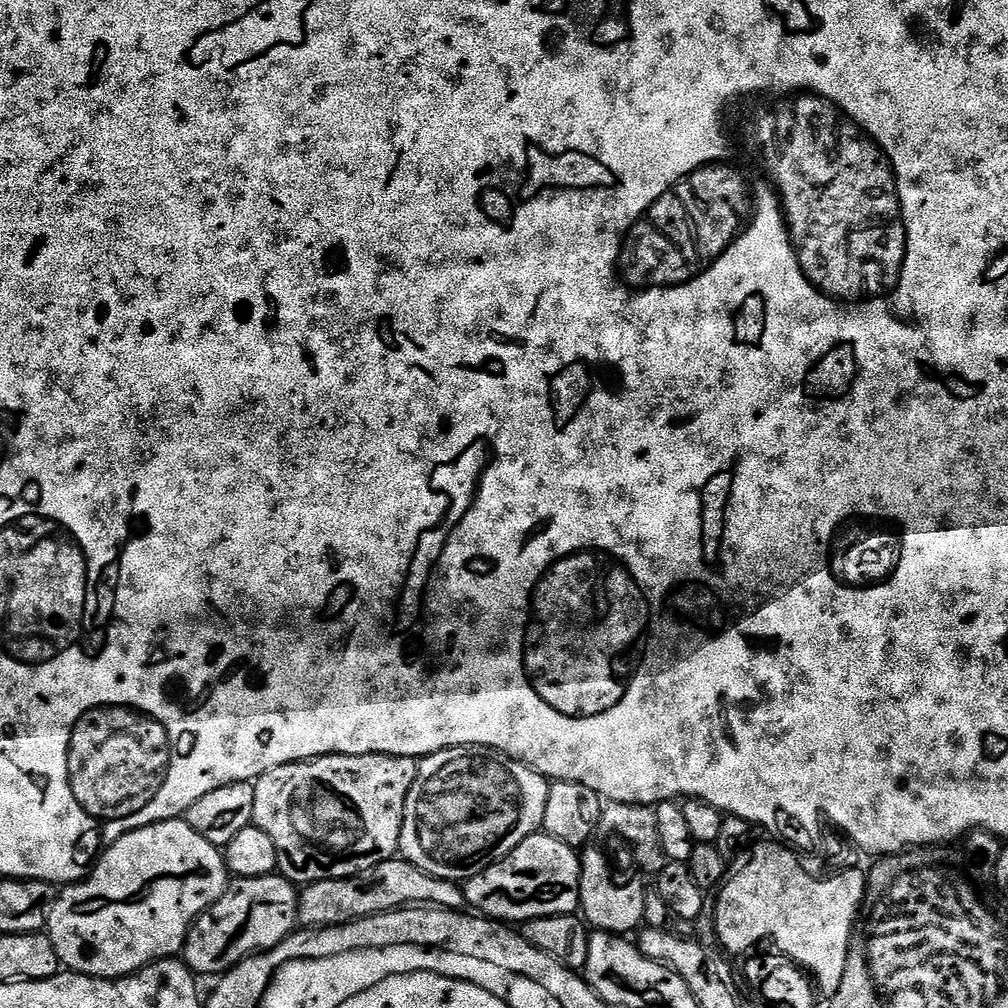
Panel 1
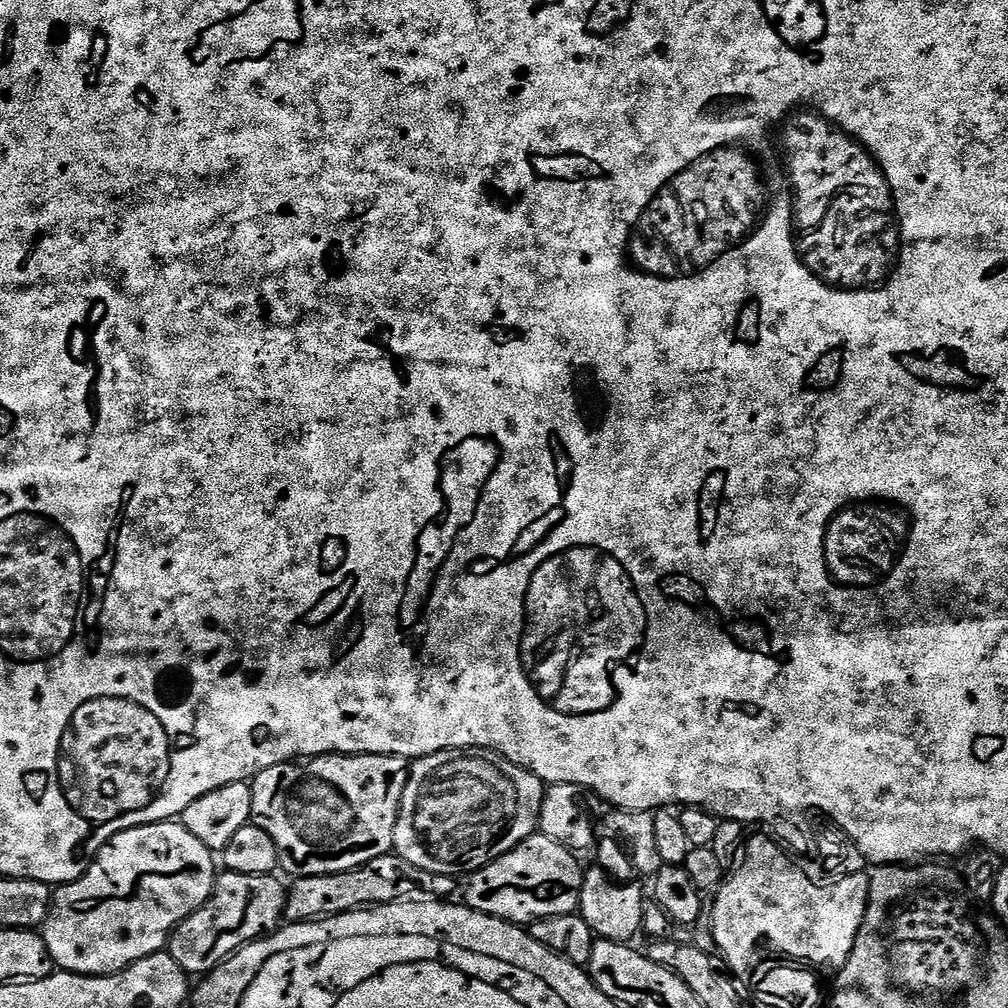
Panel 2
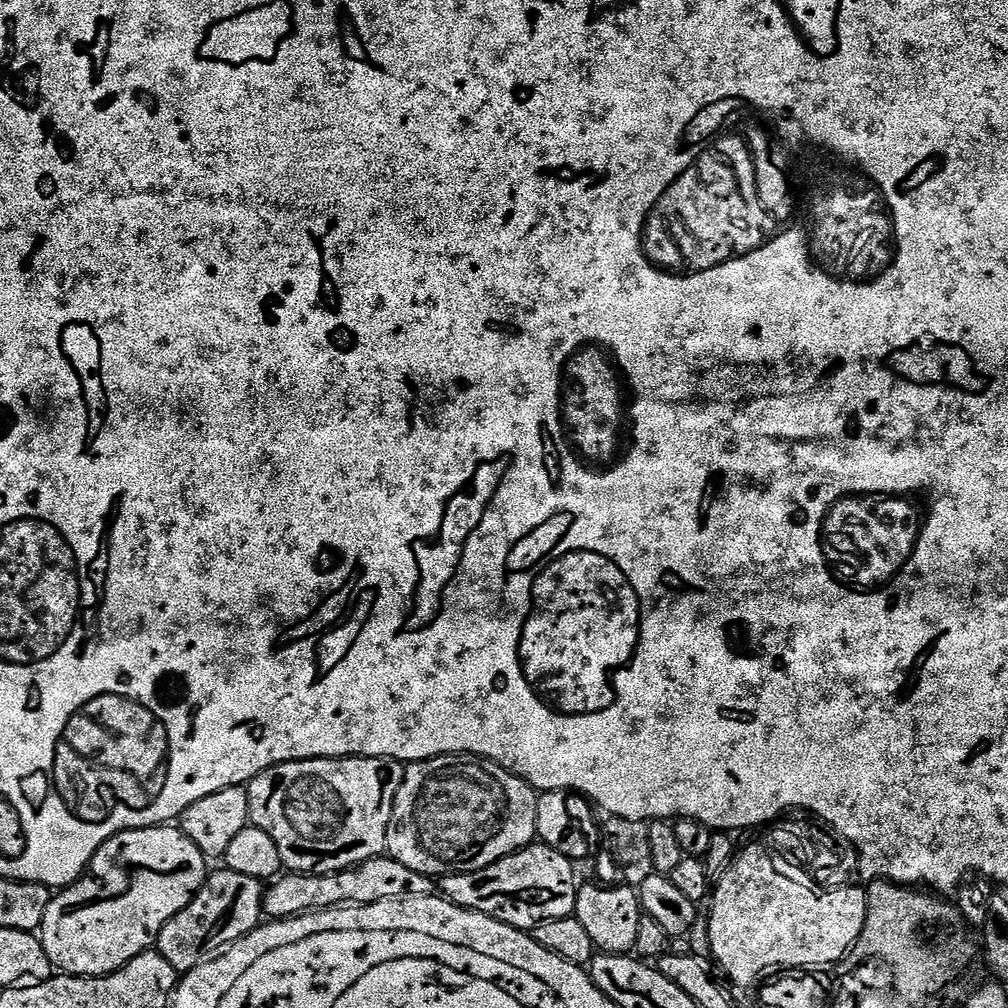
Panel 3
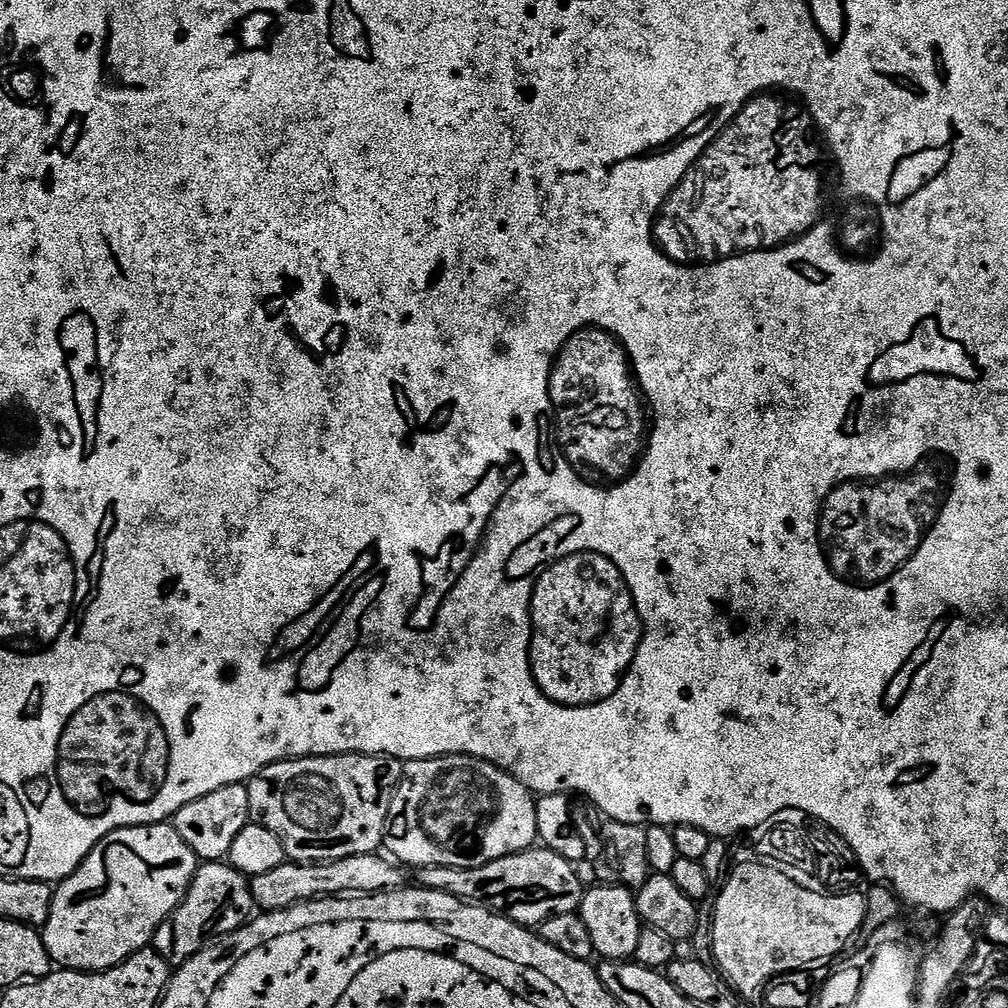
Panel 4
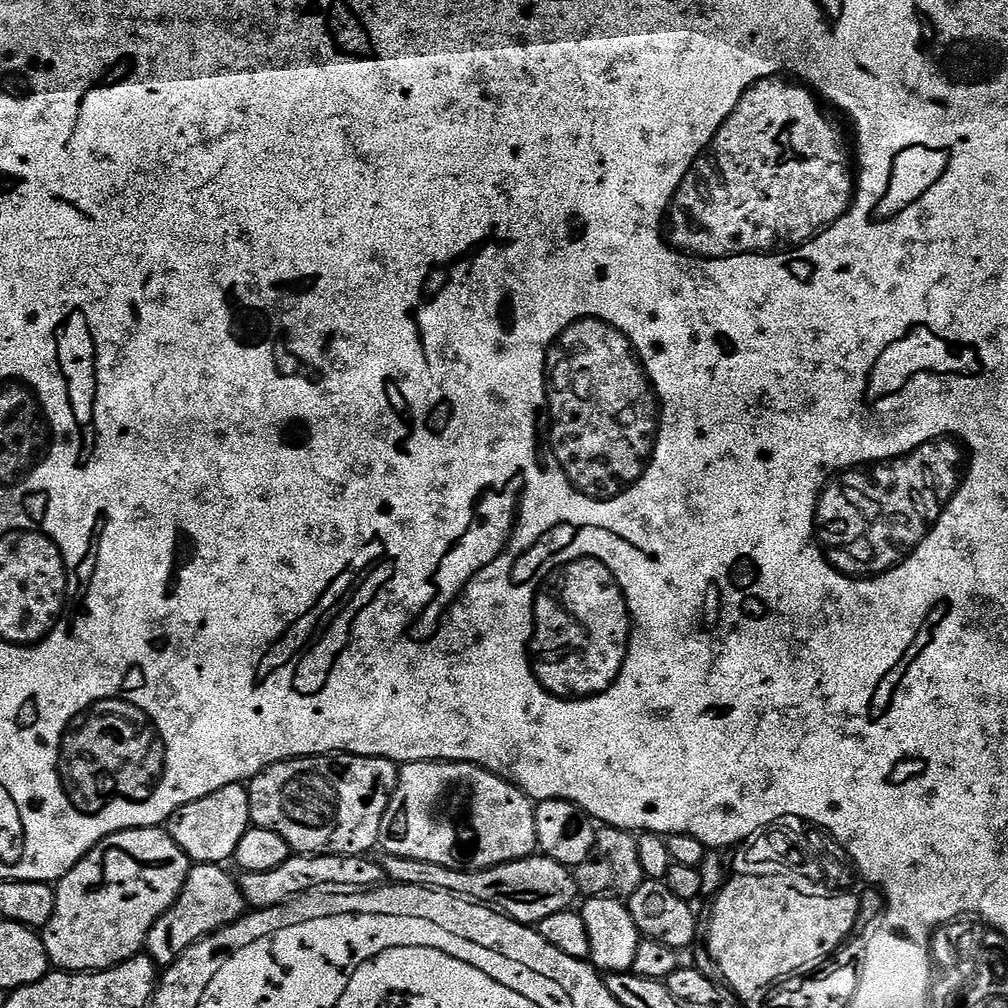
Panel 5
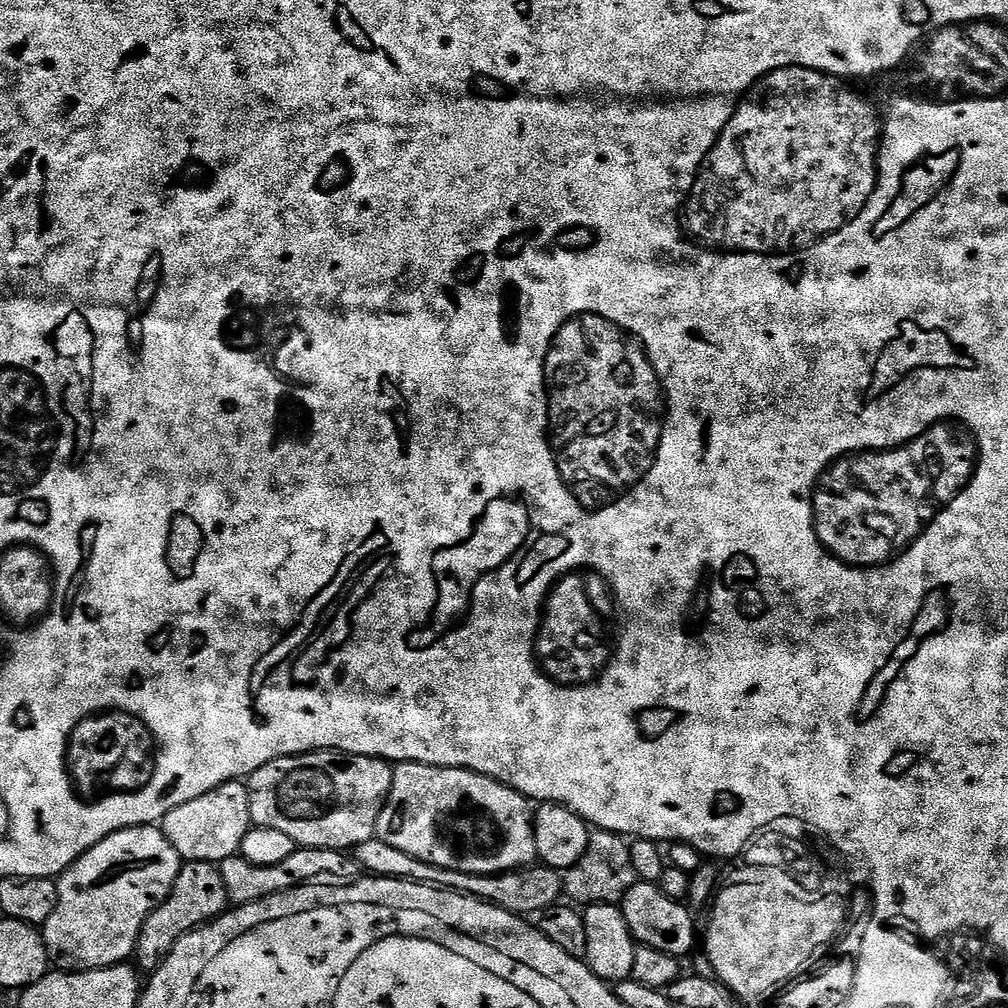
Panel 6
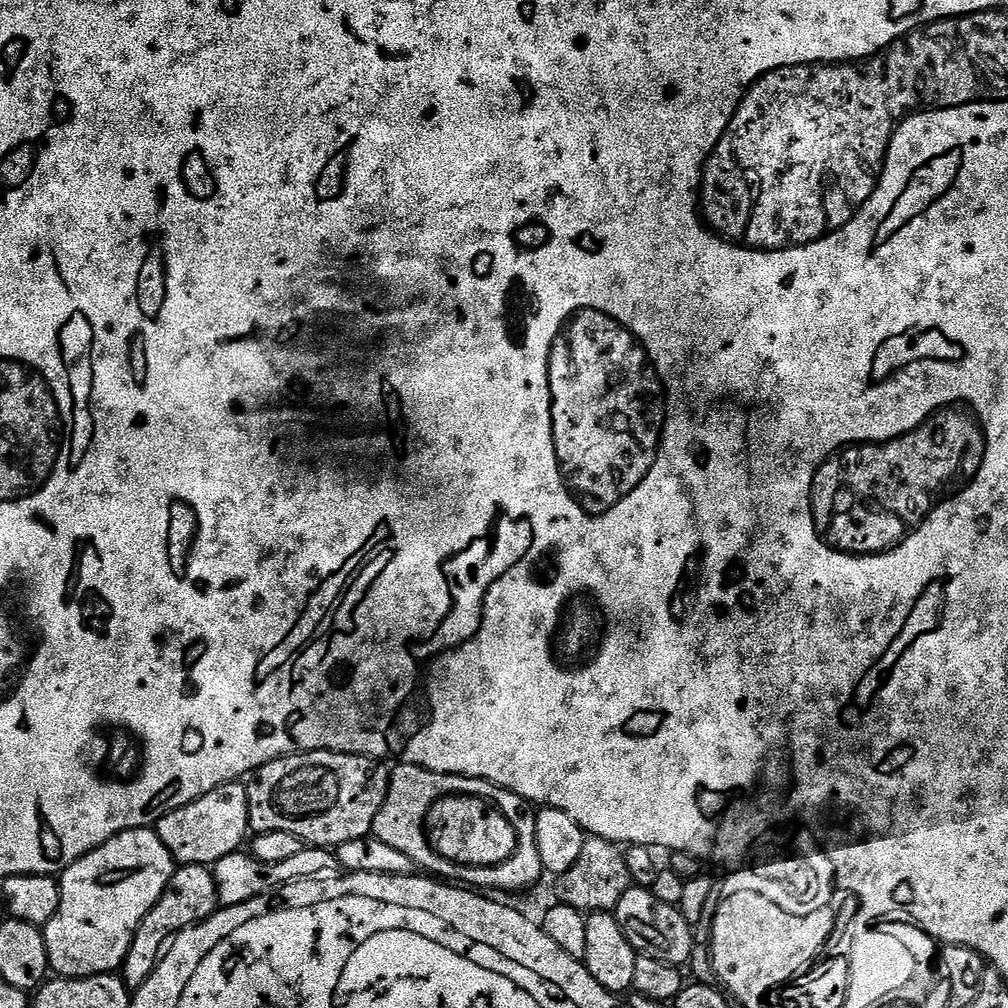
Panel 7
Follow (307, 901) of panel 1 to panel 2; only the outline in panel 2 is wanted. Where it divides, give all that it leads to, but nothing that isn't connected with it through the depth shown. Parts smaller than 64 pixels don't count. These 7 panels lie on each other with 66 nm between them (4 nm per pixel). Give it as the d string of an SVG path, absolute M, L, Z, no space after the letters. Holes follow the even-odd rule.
M395 854L374 858L374 862L349 872L301 876L291 883L292 888L290 884L284 902L284 920L290 924L305 924L308 920L323 920L326 916L337 916L377 904L395 904L409 898L448 898L458 888L453 877L435 876Z

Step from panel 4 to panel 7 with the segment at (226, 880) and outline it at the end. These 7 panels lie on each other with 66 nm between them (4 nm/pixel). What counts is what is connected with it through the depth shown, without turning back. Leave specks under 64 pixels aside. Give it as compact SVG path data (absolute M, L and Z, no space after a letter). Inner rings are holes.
M182 864L170 878L170 886L158 898L154 910L146 914L142 926L138 926L134 942L130 946L127 958L124 959L122 979L129 990L141 988L156 969L166 945L175 937L176 933L186 930L190 926L200 924L210 918L221 907L218 898L218 886L214 882L211 867L203 864Z

